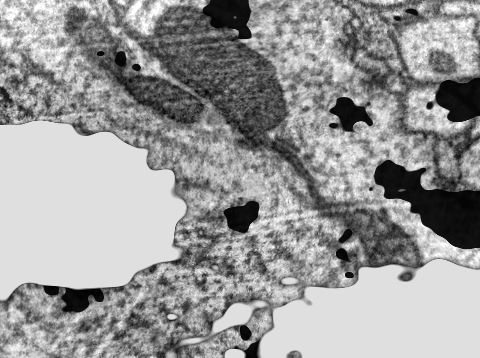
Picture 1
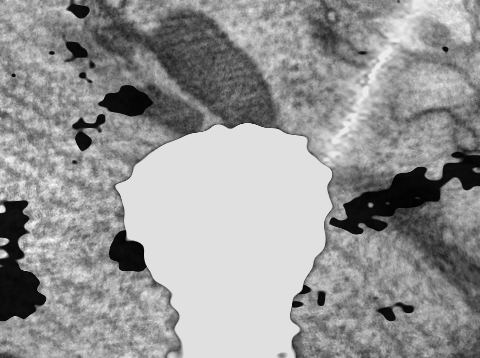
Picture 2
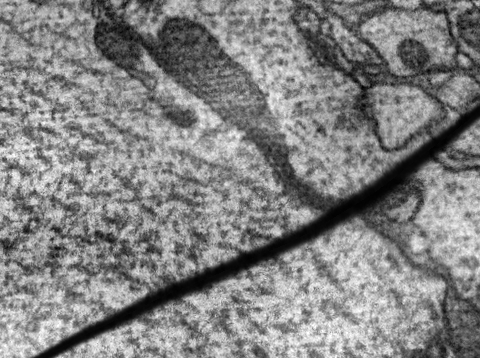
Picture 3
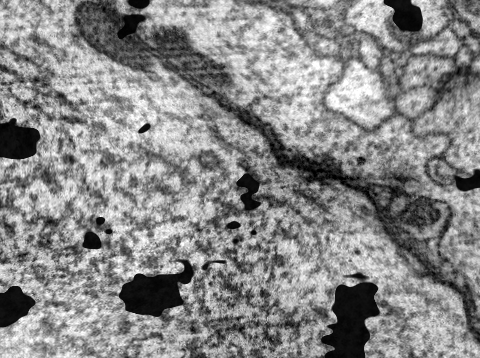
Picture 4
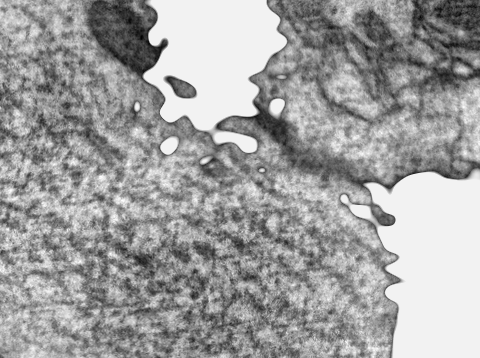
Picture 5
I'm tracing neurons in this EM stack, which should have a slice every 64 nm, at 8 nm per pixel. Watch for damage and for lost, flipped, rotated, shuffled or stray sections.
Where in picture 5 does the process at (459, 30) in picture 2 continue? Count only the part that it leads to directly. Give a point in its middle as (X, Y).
(369, 12)

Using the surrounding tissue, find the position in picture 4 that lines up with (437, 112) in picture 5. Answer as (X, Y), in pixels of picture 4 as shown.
(437, 117)

